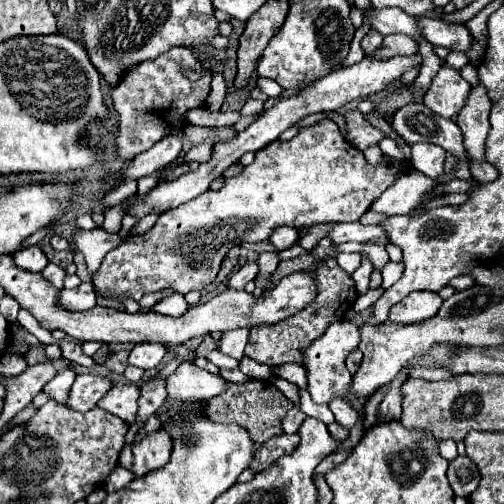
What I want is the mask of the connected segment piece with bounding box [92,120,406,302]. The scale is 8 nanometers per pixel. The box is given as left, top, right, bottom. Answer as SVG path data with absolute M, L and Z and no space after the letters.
M322 120L320 124L302 128L300 134L288 142L272 142L264 150L256 152L256 160L244 168L236 178L228 178L220 190L206 190L192 202L186 202L174 210L158 216L156 224L138 238L126 238L116 250L104 256L104 262L94 272L92 282L106 298L140 300L144 294L174 290L178 294L188 294L192 290L202 290L214 282L224 256L232 246L244 242L268 240L268 234L276 226L292 226L296 230L310 228L322 222L356 222L370 208L370 204L380 196L402 172L404 162L386 158L378 166L370 166L360 150L356 150L338 130L336 122Z

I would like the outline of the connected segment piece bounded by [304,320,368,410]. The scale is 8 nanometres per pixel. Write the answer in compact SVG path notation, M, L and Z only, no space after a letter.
M340 320L340 322L334 322L332 326L328 326L326 334L322 338L318 338L312 346L308 346L308 350L304 350L306 352L306 364L304 366L310 372L308 386L310 386L312 400L316 404L330 404L330 400L338 396L338 398L346 400L354 410L364 410L368 396L366 398L354 398L352 396L352 392L350 392L352 376L346 368L346 358L354 348L358 348L358 344L360 344L360 326L356 326L350 320Z

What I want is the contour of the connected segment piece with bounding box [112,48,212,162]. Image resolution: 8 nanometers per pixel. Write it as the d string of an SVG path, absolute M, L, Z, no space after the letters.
M172 48L160 54L156 60L138 64L124 76L120 86L112 88L112 104L120 118L120 128L112 136L124 162L130 162L136 154L152 148L164 136L180 130L186 124L186 110L206 104L212 76L206 74L198 82L190 82L182 74L182 68L200 70L200 60L188 48Z

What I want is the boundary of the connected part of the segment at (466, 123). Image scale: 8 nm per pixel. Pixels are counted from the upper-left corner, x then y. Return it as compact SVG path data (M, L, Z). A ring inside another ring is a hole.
M484 84L470 88L468 100L464 108L458 112L458 126L464 134L464 146L468 150L470 160L482 162L484 160L484 140L490 132L490 98Z

